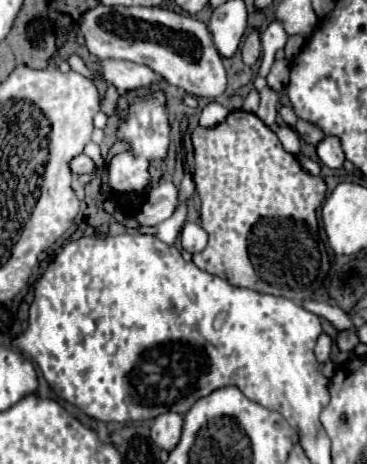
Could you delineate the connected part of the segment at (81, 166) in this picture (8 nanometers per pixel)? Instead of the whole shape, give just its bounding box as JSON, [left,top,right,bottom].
[71,155,95,175]

